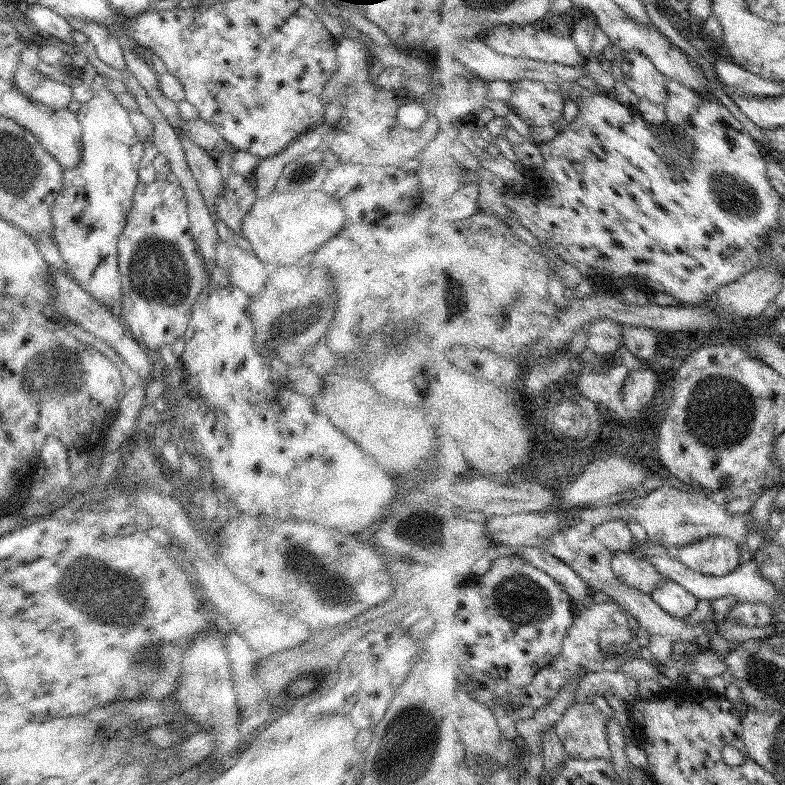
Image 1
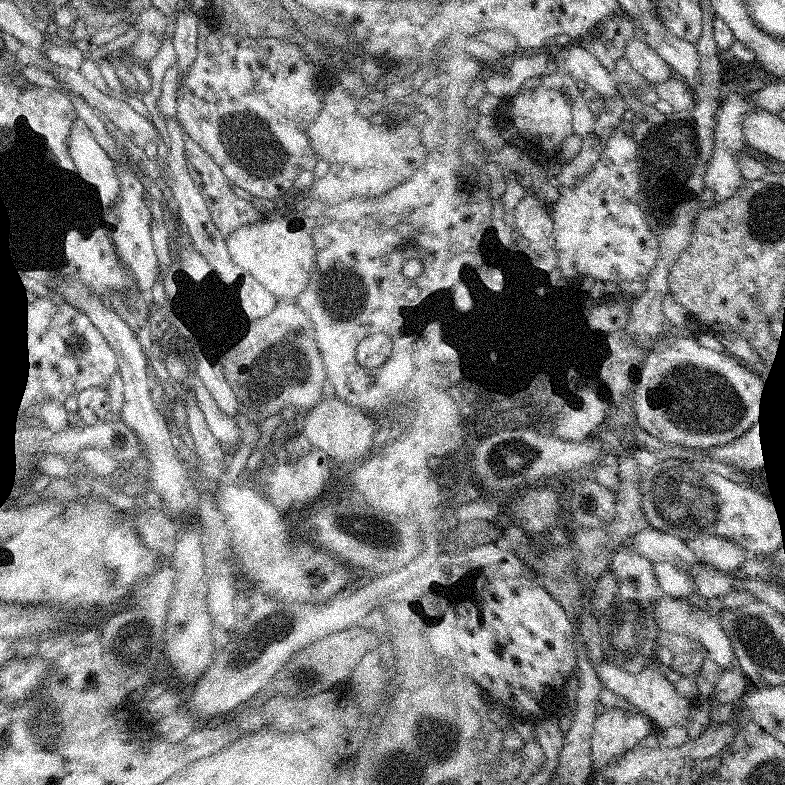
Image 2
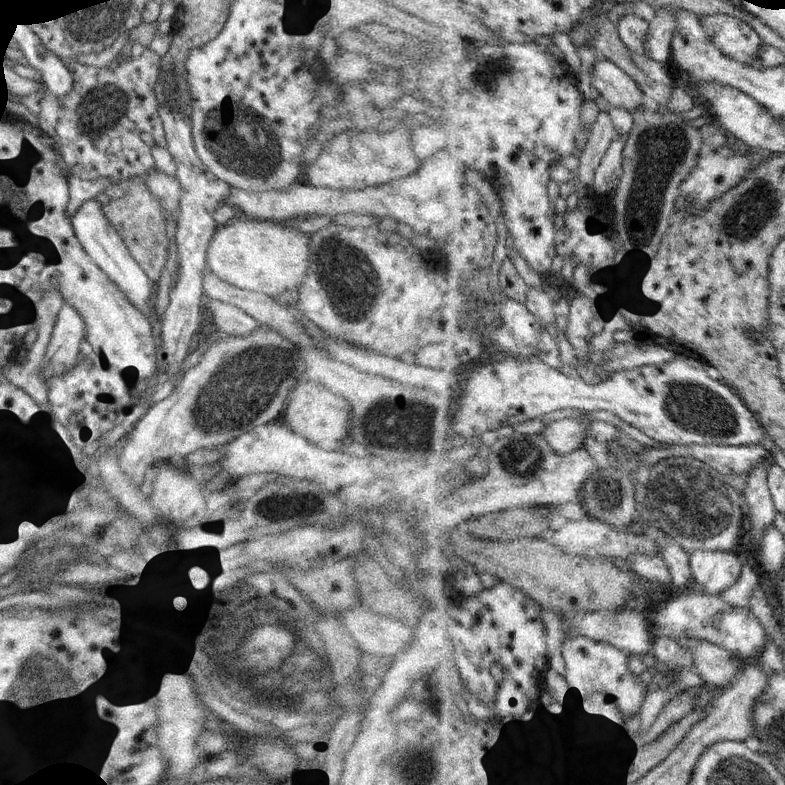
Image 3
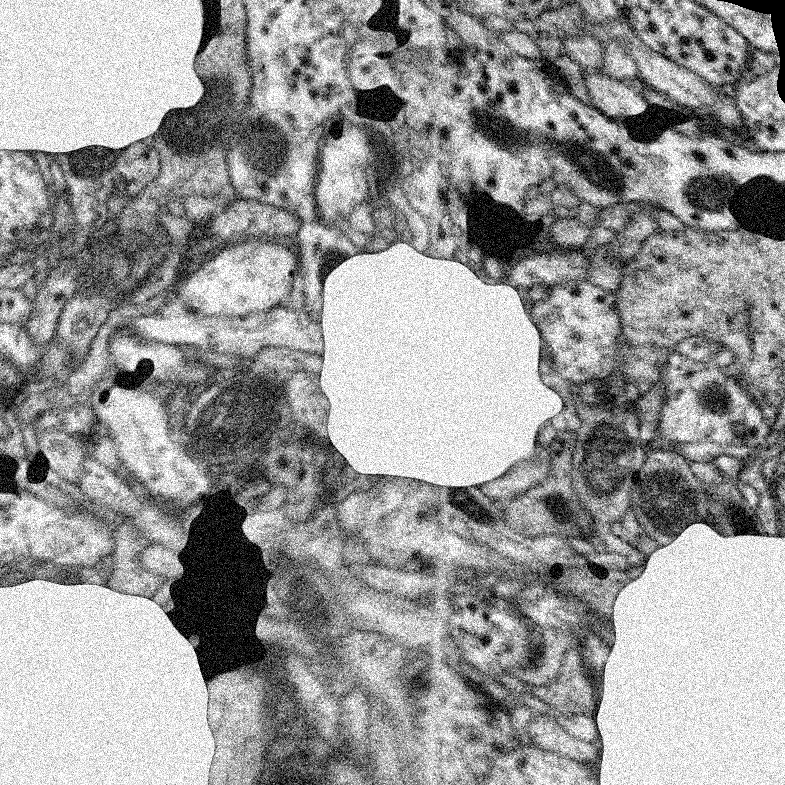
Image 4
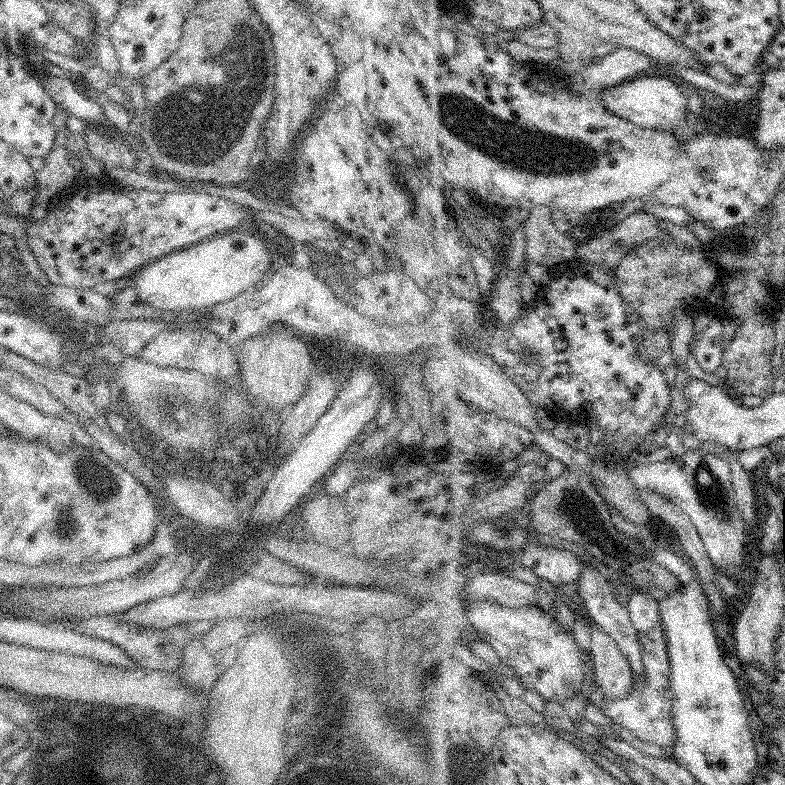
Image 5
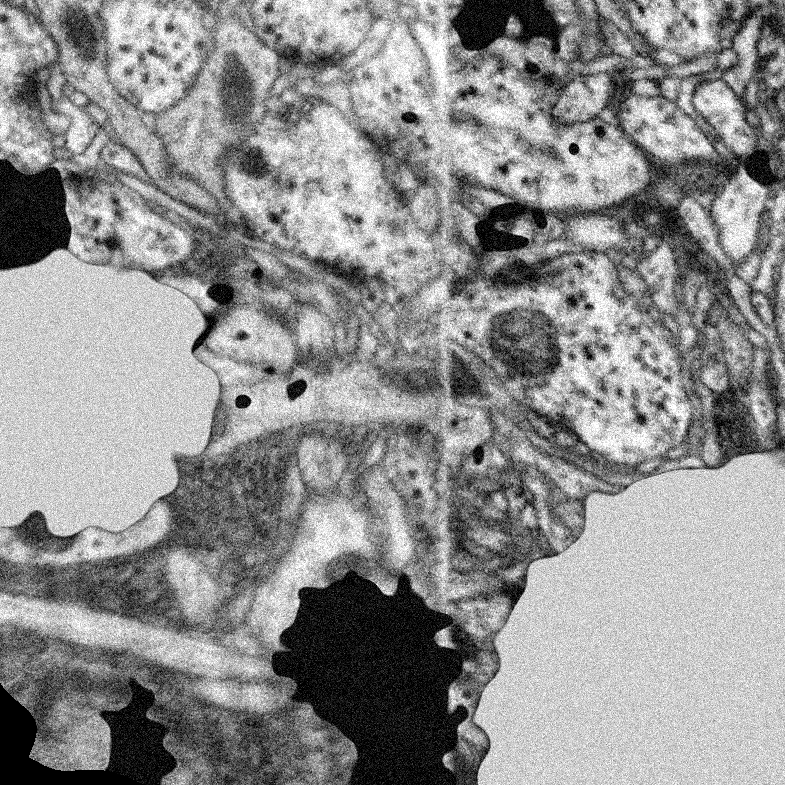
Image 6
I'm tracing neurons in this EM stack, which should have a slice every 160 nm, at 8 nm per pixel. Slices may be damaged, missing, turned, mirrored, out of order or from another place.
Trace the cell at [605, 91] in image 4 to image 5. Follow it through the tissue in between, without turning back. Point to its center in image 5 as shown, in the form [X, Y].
[655, 103]

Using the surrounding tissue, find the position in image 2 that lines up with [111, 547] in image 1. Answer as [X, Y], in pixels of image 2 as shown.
[125, 517]

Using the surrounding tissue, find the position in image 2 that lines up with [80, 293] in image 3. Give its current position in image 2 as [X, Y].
[96, 282]

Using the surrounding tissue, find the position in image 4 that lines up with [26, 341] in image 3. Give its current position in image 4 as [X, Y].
[16, 380]

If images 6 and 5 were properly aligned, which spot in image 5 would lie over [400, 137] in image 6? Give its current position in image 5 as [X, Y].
[396, 124]

